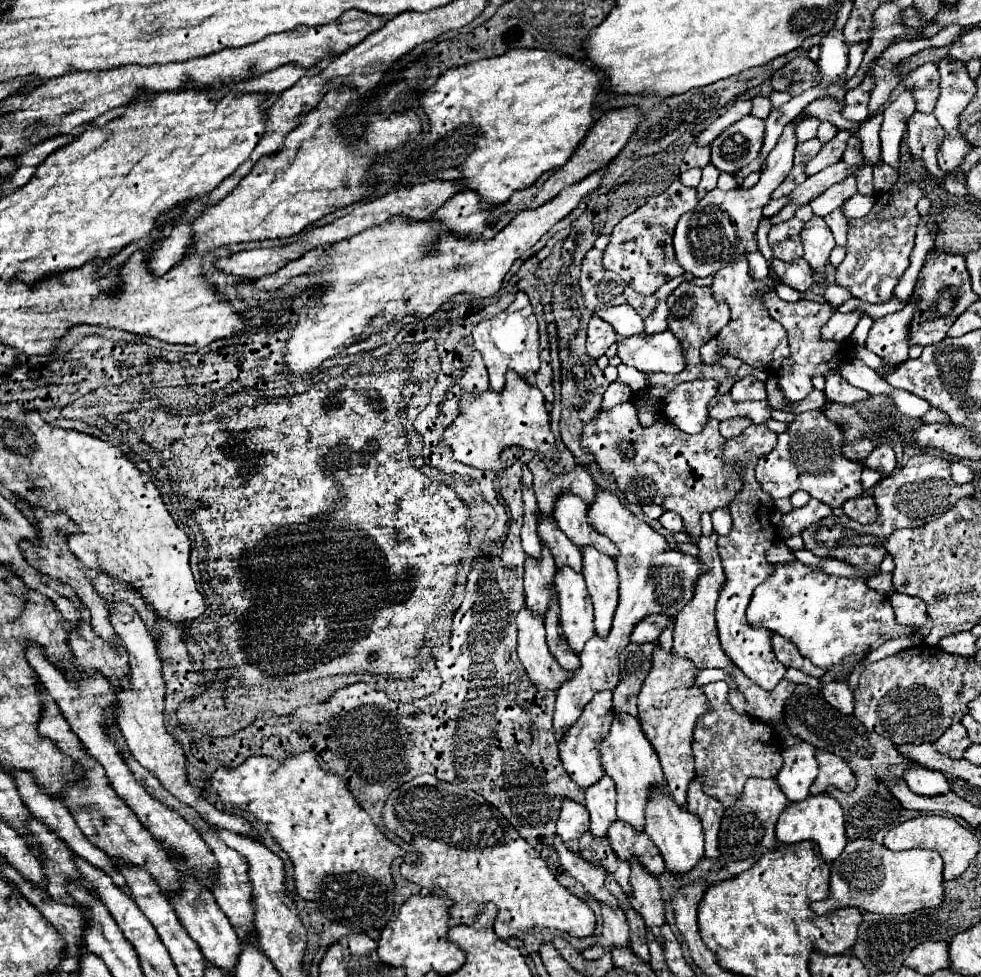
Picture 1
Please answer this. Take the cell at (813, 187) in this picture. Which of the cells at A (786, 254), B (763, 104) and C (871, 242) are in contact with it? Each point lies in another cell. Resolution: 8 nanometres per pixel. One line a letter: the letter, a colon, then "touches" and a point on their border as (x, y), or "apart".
A: touches (783, 221)
B: apart
C: apart

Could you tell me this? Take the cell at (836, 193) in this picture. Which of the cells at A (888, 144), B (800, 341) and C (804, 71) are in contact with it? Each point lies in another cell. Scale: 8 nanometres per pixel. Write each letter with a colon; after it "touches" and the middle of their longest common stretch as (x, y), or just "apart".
A: apart
B: apart
C: apart

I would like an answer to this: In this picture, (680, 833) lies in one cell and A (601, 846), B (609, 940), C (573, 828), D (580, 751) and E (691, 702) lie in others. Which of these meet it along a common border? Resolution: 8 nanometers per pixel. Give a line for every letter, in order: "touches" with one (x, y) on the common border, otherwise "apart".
A: apart
B: apart
C: apart
D: apart
E: touches (671, 796)

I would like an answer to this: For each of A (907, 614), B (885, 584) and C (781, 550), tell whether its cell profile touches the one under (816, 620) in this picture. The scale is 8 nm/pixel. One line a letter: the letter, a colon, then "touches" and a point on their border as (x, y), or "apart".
A: touches (895, 616)
B: touches (875, 590)
C: touches (785, 564)

